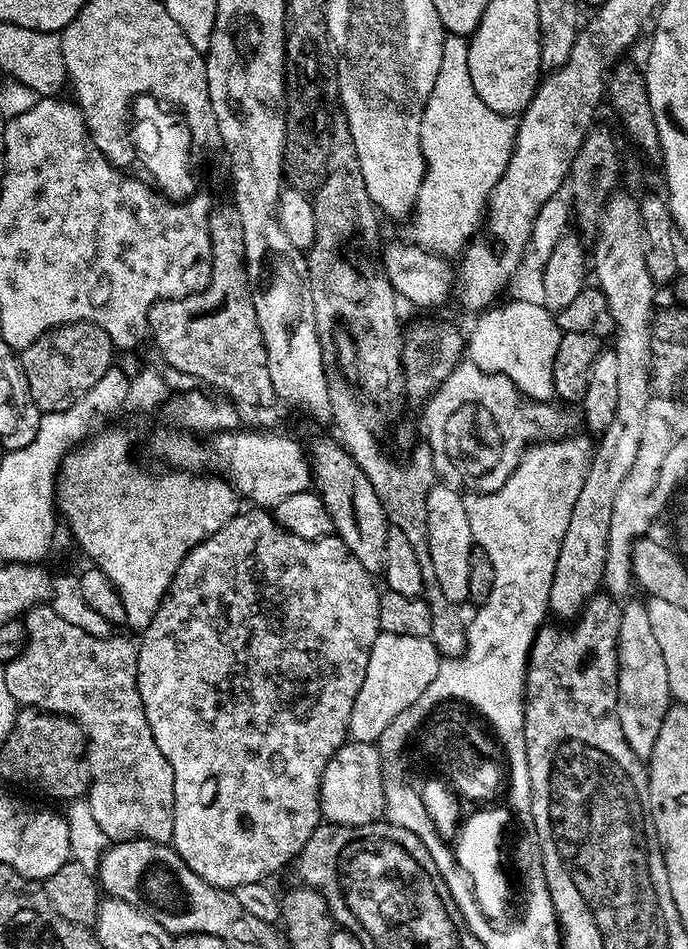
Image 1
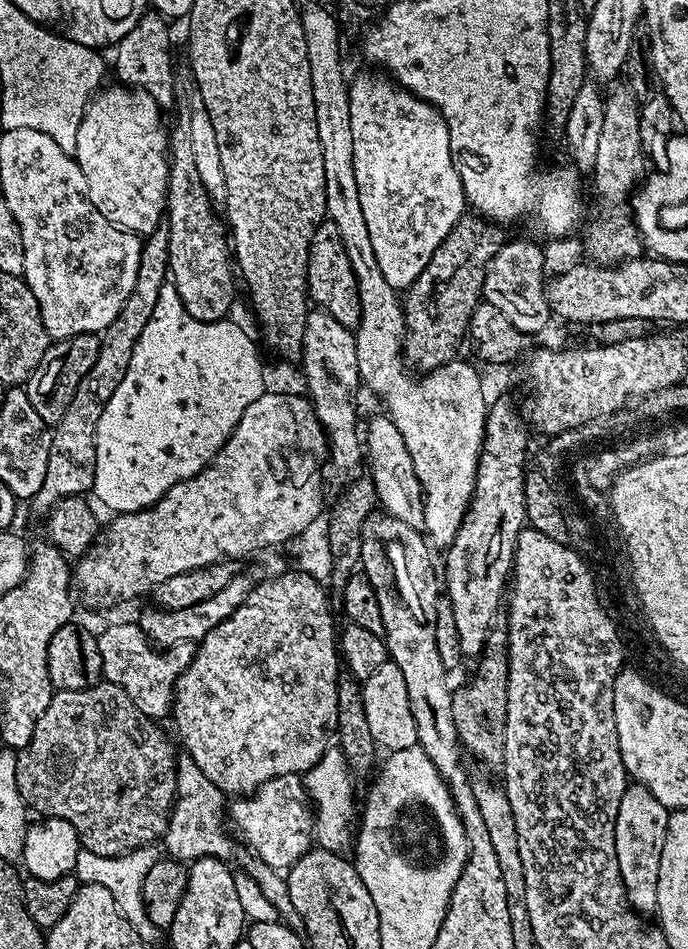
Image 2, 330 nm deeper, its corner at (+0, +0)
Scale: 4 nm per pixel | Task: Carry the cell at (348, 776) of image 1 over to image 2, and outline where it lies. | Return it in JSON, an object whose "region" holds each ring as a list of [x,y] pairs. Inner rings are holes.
{"region":[[[282,774],[263,784],[258,791],[233,799],[226,816],[231,831],[248,843],[247,851],[271,868],[293,868],[298,858],[314,847],[314,809],[304,781],[297,774]]]}

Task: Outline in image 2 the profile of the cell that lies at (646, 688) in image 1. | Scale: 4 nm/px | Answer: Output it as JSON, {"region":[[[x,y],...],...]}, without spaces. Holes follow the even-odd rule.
{"region":[[[639,782],[629,783],[622,794],[622,802],[618,802],[618,818],[614,834],[618,870],[622,874],[624,889],[628,891],[628,902],[632,906],[633,912],[637,914],[655,913],[658,906],[658,866],[662,866],[662,846],[666,842],[669,815],[670,809],[662,806],[662,802],[658,802],[658,798],[654,798],[652,791]]]}

